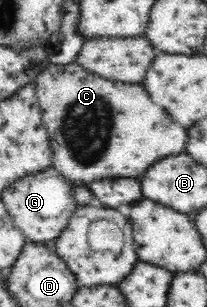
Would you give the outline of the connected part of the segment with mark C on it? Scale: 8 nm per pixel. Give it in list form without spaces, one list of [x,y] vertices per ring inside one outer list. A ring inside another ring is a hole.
[[[75,60],[67,65],[50,63],[47,69],[37,75],[34,93],[36,100],[39,100],[44,127],[51,139],[53,166],[74,184],[91,183],[113,176],[141,176],[165,156],[185,152],[189,138],[187,128],[177,124],[165,108],[155,104],[143,84],[125,84],[120,80],[109,79],[87,71]]]

